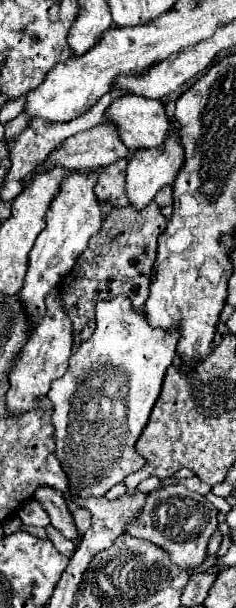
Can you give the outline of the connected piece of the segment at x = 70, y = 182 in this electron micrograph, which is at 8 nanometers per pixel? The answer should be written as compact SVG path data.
M72 171L64 181L58 191L58 197L54 203L50 203L50 211L46 215L46 227L36 239L34 249L30 251L30 261L28 261L28 273L24 279L24 287L20 291L20 299L24 303L24 311L32 325L40 321L44 315L44 299L46 295L64 279L66 273L74 267L76 259L82 255L86 249L88 241L92 235L96 235L102 227L102 207L98 197L94 195L94 183L98 181L100 171L90 171L88 175Z

